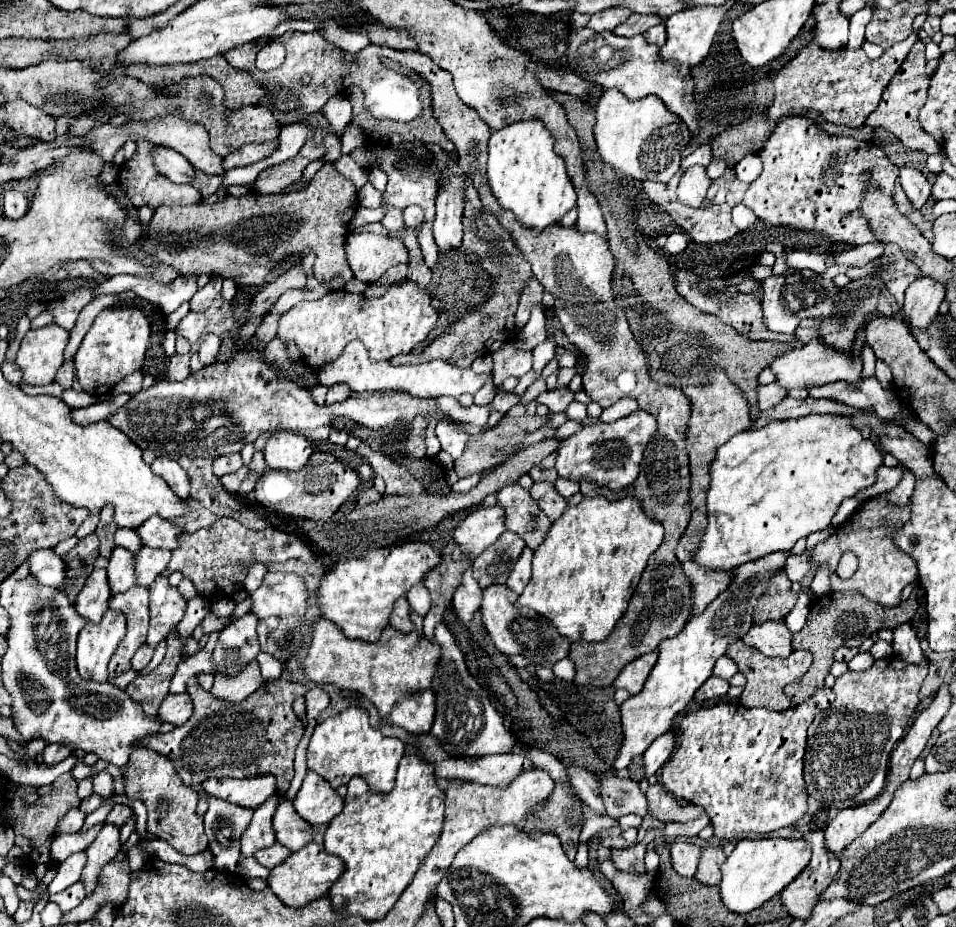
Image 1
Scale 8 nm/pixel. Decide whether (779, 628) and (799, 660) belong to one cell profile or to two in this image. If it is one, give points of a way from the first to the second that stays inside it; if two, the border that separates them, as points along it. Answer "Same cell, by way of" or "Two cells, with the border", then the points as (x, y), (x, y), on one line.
Two cells, with the border (741, 639), (747, 646), (758, 649), (760, 653), (763, 653), (768, 657), (788, 658), (792, 654), (793, 650)

